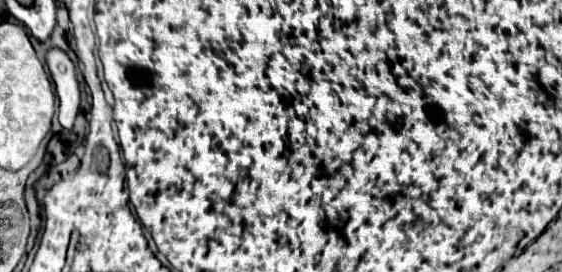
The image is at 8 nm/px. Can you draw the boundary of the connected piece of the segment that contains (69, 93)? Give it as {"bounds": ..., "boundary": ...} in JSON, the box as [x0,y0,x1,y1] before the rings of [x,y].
{"bounds":[47,46,81,130],"boundary":[[[57,46],[47,50],[47,64],[59,94],[59,122],[63,128],[71,130],[75,116],[79,114],[79,102],[81,102],[75,64],[69,58],[69,54]]]}

